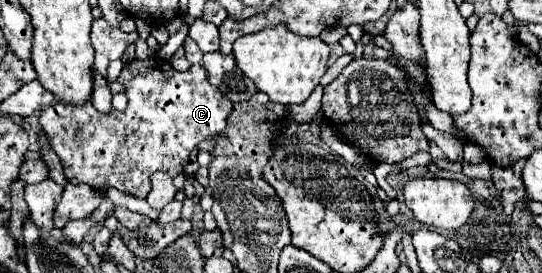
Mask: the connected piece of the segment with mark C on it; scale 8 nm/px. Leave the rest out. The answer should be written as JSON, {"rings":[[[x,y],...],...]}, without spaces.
{"rings":[[[160,58],[132,60],[124,64],[118,82],[124,86],[128,96],[126,110],[118,112],[112,108],[108,114],[102,114],[92,106],[90,100],[80,106],[56,102],[42,110],[40,124],[46,132],[46,138],[50,140],[50,148],[60,156],[66,178],[70,182],[84,182],[102,190],[106,186],[114,186],[122,192],[144,198],[150,192],[150,176],[154,172],[166,172],[170,176],[182,174],[192,150],[198,148],[198,144],[204,140],[214,140],[224,130],[232,104],[216,86],[208,82],[208,74],[202,66],[190,66],[186,72],[178,72]]]}

